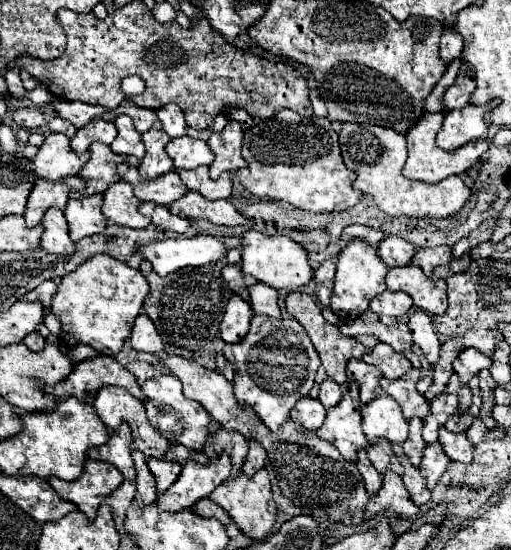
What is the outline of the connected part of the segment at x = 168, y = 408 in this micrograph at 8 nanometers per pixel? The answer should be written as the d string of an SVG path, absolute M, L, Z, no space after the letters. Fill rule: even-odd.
M159 375L155 379L147 379L141 385L143 393L147 395L147 417L151 421L151 425L171 443L183 445L187 449L193 451L203 451L207 445L207 437L209 437L209 421L211 417L207 415L207 411L203 411L203 407L191 399L185 399L183 391L181 391L181 381L175 375Z

